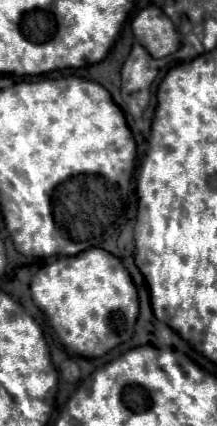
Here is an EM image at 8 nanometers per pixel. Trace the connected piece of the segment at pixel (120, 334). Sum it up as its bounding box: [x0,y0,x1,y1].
[31,247,139,357]

